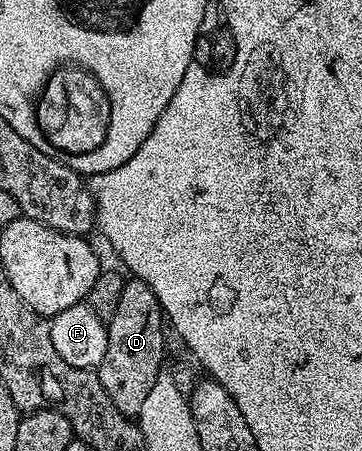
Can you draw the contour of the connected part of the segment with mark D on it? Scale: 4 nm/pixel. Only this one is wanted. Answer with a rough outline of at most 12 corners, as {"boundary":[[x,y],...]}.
{"boundary":[[126,281],[95,368],[111,404],[140,415],[162,373],[163,311]]}

